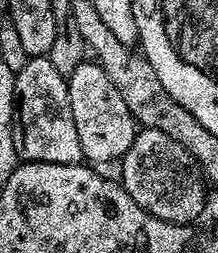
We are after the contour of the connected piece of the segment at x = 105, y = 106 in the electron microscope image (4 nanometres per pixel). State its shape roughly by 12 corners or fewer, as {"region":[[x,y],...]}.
{"region":[[99,62],[67,75],[83,157],[122,159],[138,123]]}

